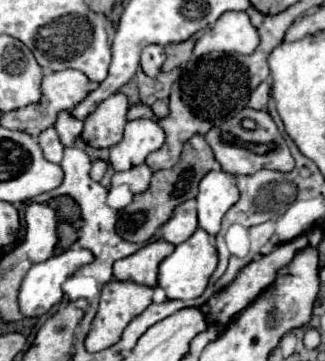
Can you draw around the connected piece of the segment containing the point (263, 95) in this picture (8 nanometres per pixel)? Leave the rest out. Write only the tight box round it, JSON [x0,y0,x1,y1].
[249,80,271,108]

